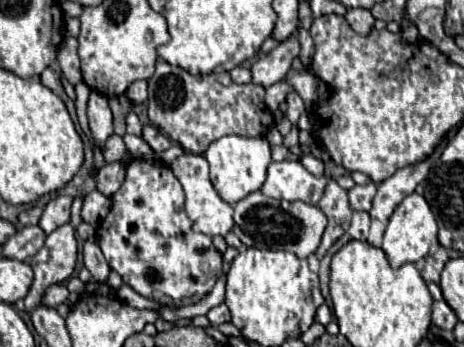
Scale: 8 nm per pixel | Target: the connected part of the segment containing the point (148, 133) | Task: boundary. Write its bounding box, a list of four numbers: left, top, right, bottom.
[143,124,171,152]

